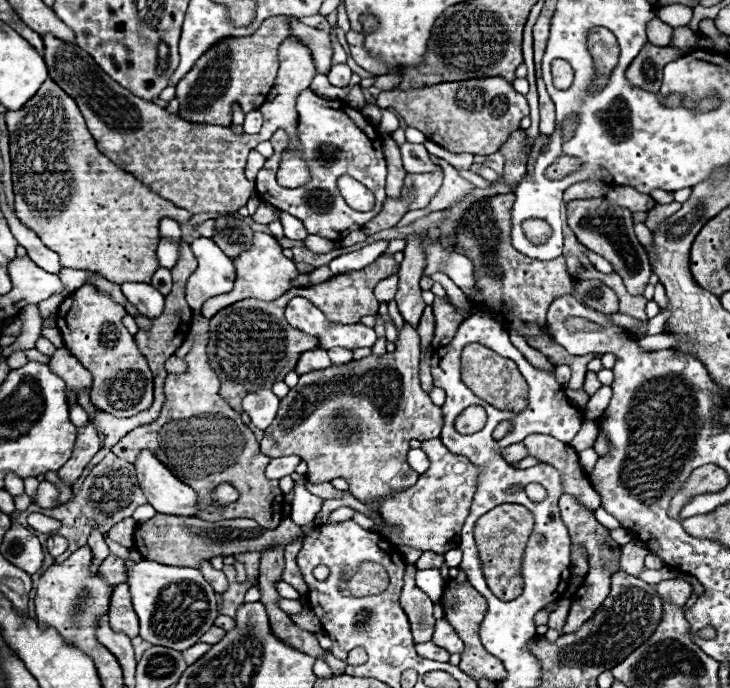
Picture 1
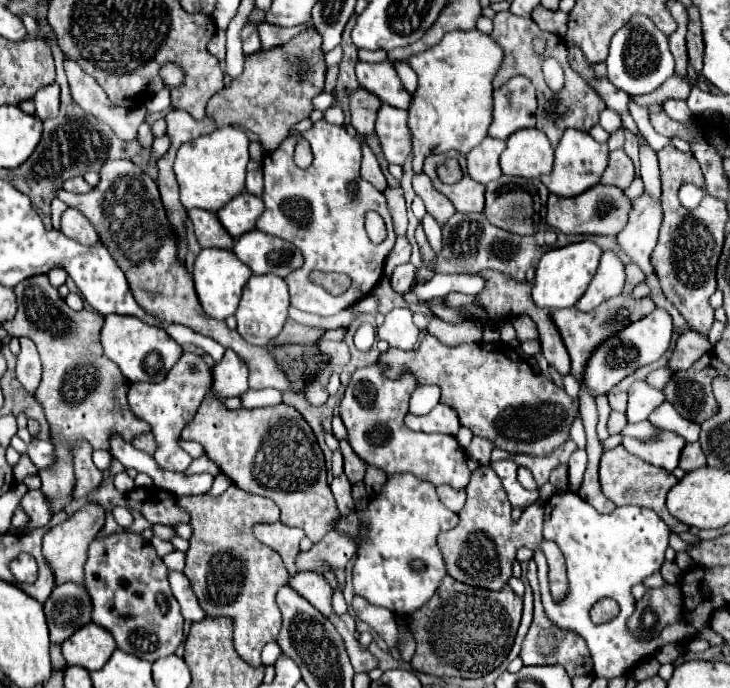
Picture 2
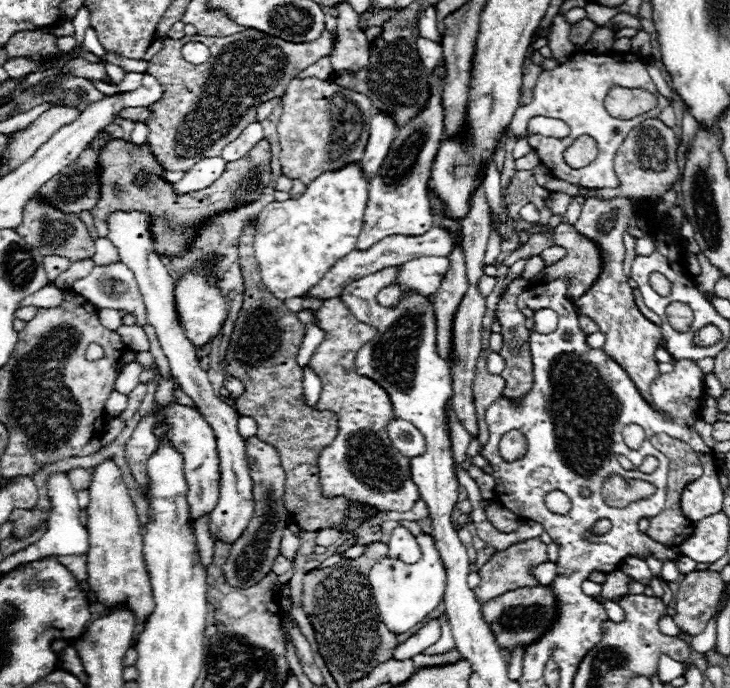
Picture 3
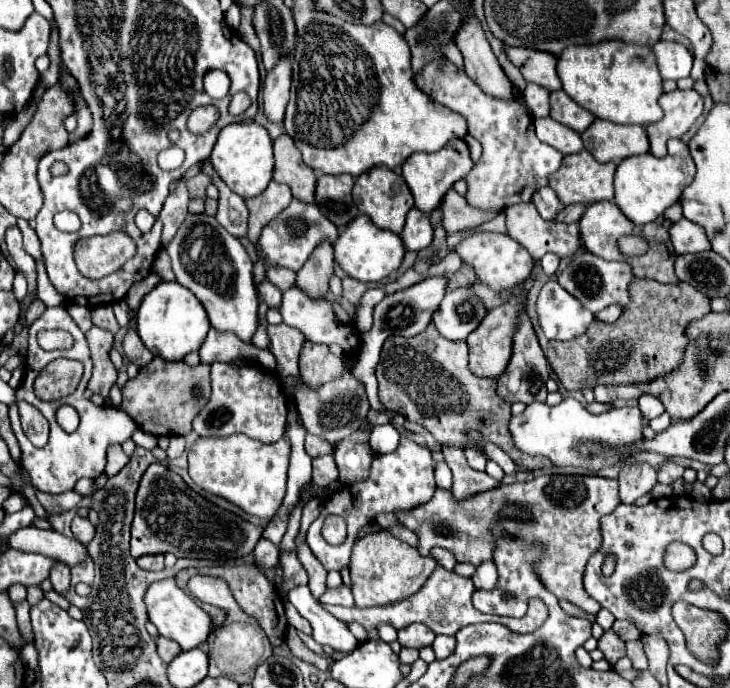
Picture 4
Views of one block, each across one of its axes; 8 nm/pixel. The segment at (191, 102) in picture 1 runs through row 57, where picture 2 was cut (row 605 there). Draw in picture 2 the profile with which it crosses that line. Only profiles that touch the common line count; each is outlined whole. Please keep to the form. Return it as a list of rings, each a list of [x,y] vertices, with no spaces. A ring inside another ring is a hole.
[[[230,486],[222,496],[178,496],[178,504],[188,510],[190,526],[194,536],[190,538],[190,550],[186,552],[186,568],[184,574],[192,582],[192,588],[200,600],[200,606],[206,610],[208,616],[230,616],[234,620],[234,648],[238,654],[252,666],[260,666],[260,652],[264,644],[278,638],[280,632],[280,608],[276,604],[276,590],[288,584],[290,572],[286,570],[280,554],[258,542],[252,534],[252,524],[256,522],[278,522],[280,510],[276,502],[270,498],[262,498],[258,494],[250,494],[238,486]]]

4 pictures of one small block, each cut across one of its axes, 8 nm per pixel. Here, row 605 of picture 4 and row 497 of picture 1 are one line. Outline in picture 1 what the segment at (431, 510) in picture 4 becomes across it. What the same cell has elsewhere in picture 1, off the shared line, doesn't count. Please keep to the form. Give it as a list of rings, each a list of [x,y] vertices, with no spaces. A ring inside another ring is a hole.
[[[542,434],[528,436],[524,444],[528,450],[528,456],[534,456],[544,464],[554,466],[560,472],[564,494],[574,496],[590,512],[600,508],[598,494],[590,486],[590,480],[578,462],[578,452],[572,446],[556,438],[546,438]]]

